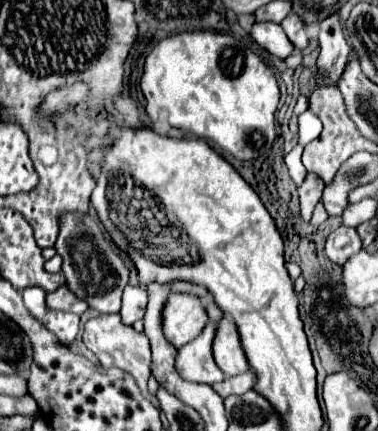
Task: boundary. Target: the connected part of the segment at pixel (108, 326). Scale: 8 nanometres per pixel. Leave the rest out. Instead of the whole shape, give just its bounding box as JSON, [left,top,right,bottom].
[82,313,152,395]

